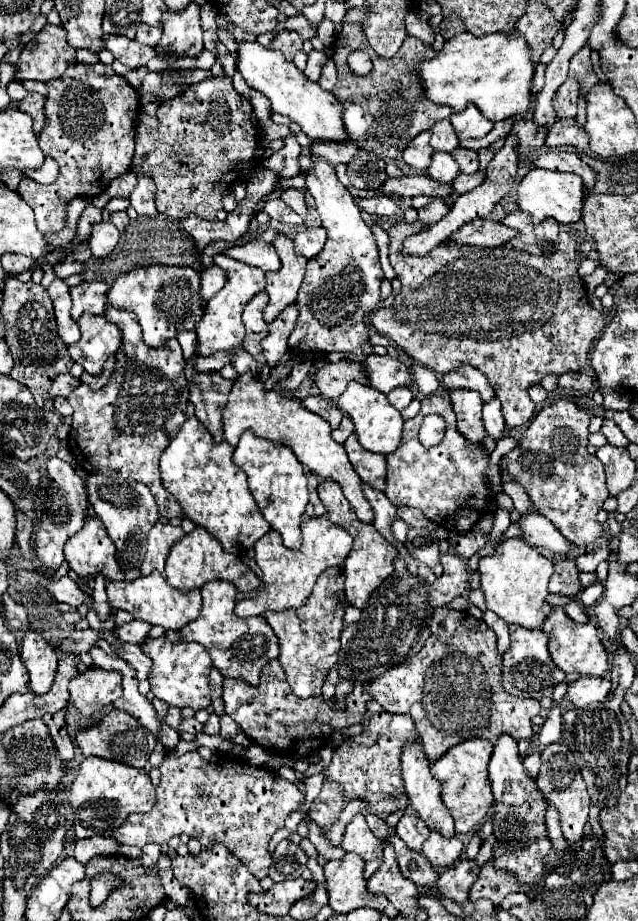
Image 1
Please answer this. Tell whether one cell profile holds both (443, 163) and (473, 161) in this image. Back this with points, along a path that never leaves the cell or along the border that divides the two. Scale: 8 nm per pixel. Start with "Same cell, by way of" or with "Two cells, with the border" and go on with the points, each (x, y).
Two cells, with the border (452, 153), (455, 162), (457, 162), (457, 164), (459, 165), (460, 173)

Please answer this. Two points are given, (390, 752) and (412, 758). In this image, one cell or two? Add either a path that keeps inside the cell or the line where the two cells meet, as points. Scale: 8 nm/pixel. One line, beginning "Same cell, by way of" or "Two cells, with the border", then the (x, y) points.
Two cells, with the border (408, 805), (407, 795), (404, 793), (401, 758), (406, 745), (411, 742), (420, 742)

